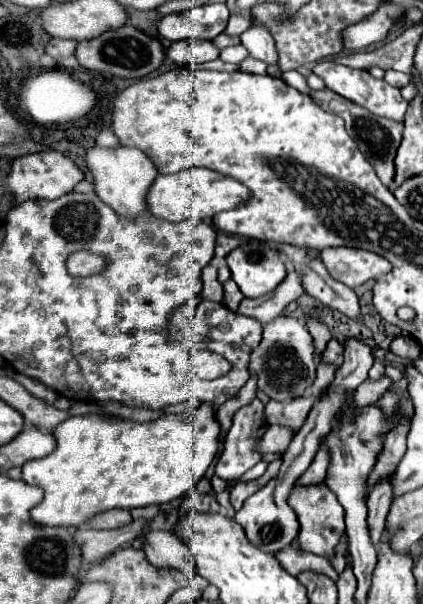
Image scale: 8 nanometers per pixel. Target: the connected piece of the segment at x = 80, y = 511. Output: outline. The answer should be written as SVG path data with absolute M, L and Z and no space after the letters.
M202 404L194 410L194 420L182 420L176 416L162 416L154 422L130 422L120 418L106 418L98 414L70 416L56 428L56 450L40 460L30 460L22 466L22 478L26 484L44 488L44 500L30 510L36 524L42 526L66 526L80 528L86 520L112 508L142 508L152 504L166 504L186 496L188 490L200 482L206 468L212 464L218 452L220 428L212 414L212 404Z

